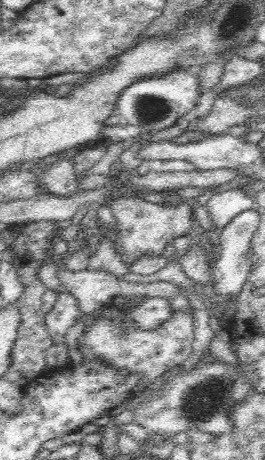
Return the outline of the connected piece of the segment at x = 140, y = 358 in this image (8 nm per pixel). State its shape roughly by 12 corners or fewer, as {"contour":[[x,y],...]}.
{"contour":[[108,306],[86,315],[78,345],[122,376],[134,397],[190,360],[192,312],[156,331],[121,329]]}

